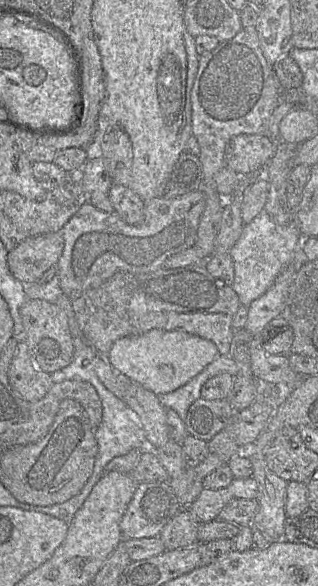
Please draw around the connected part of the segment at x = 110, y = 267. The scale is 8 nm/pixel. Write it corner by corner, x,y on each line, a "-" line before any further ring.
202,191
143,201
145,217
139,225
129,225
115,211
103,212
88,201
64,225
64,249
56,264
63,294
72,300
86,290
101,286
120,271
141,274
164,269
168,257
195,245
206,204

